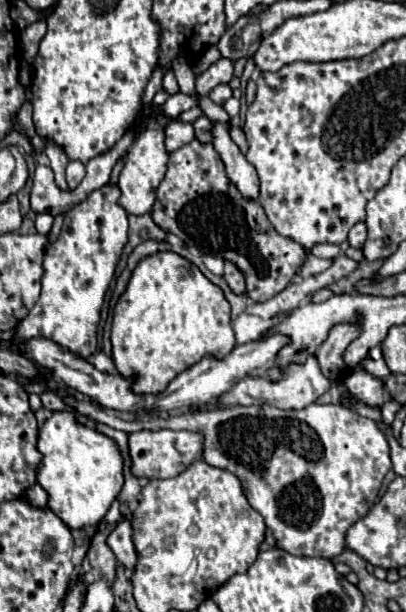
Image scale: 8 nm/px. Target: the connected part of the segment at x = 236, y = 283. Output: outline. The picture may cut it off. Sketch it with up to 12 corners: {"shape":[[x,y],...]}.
{"shape":[[232,262],[224,264],[224,280],[234,294],[246,294],[244,276]]}

